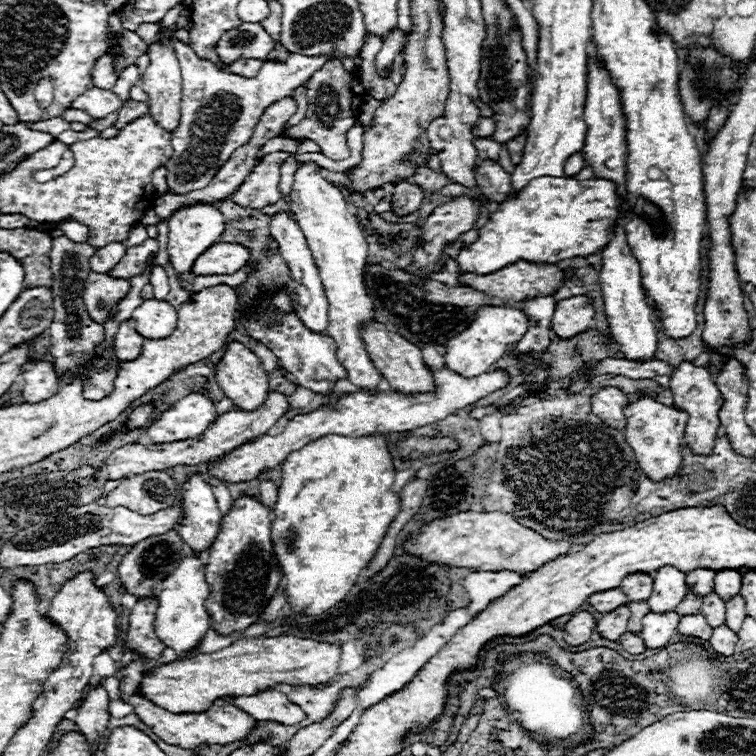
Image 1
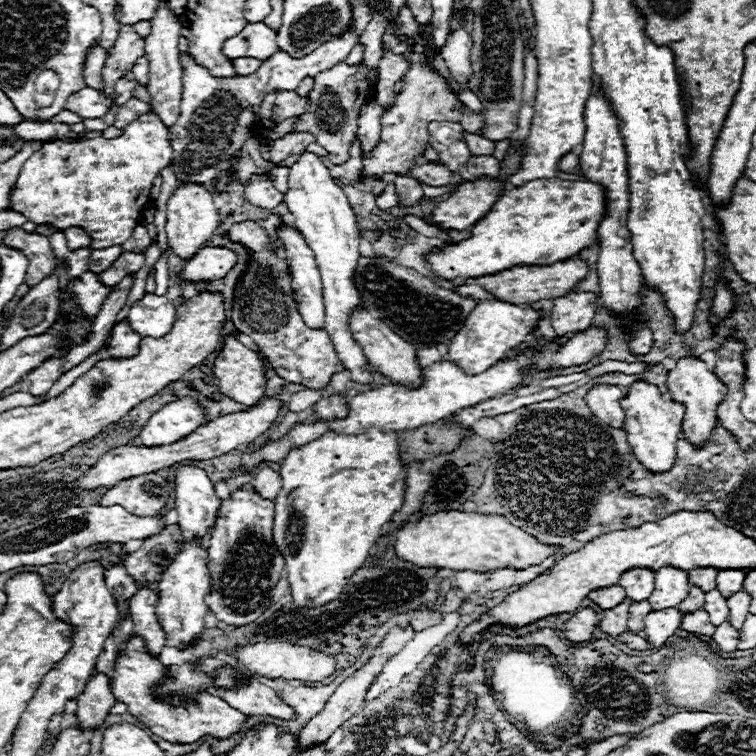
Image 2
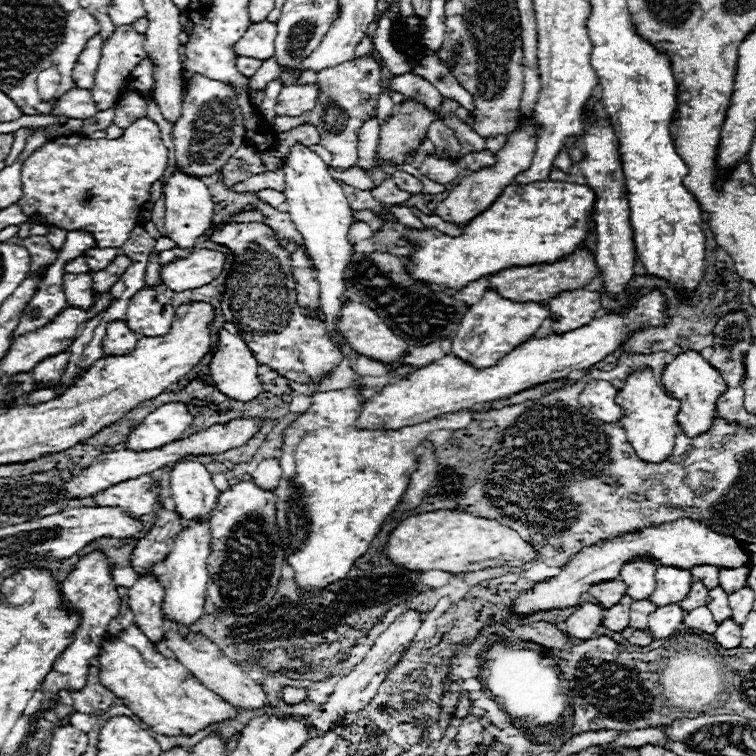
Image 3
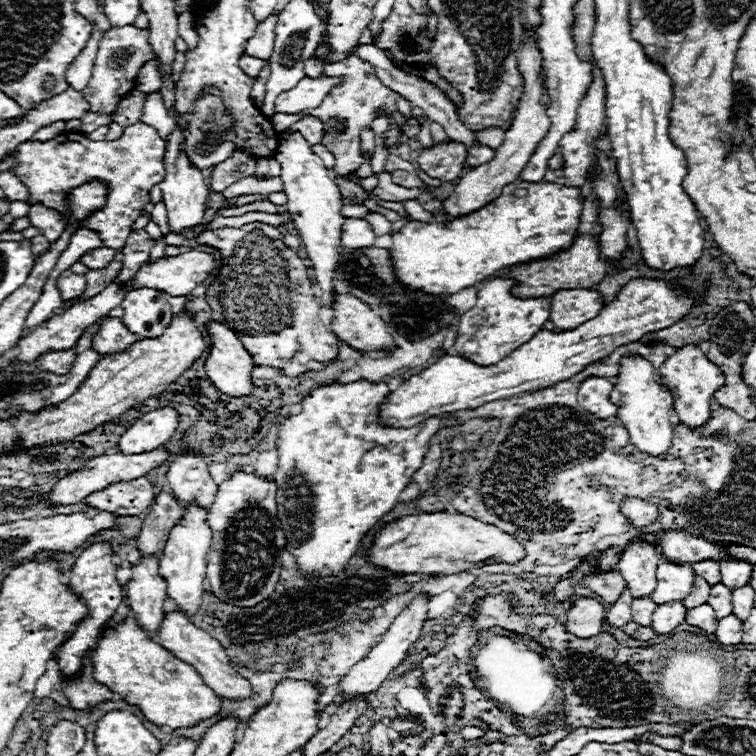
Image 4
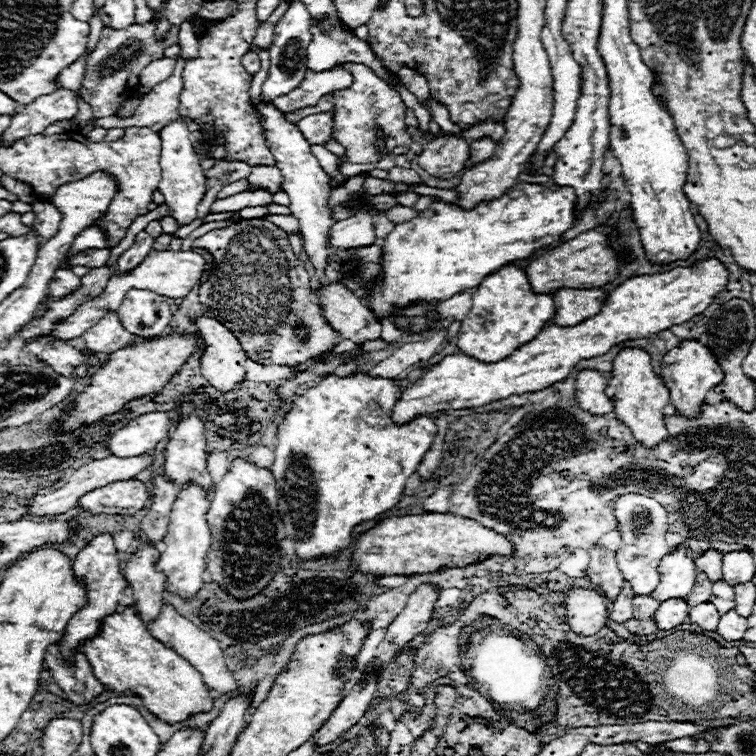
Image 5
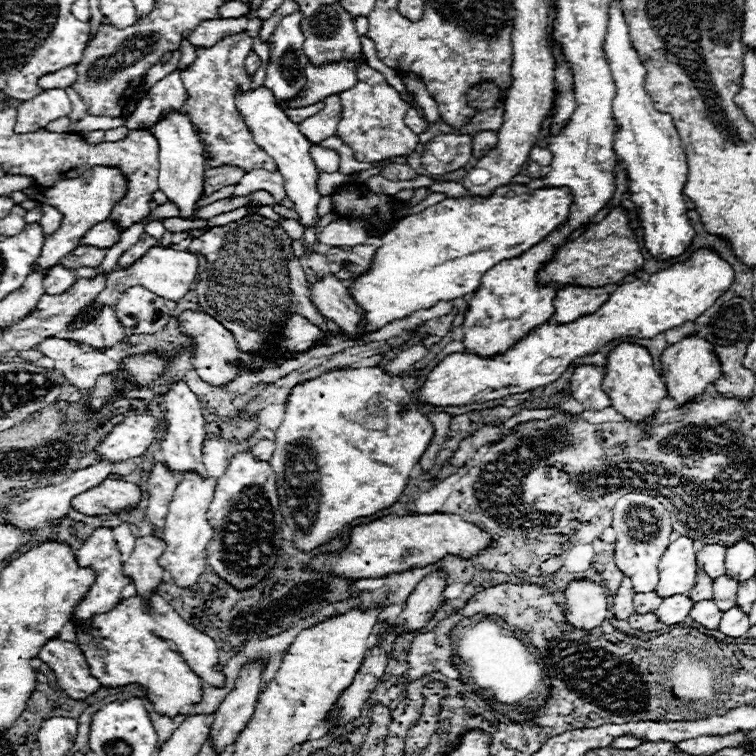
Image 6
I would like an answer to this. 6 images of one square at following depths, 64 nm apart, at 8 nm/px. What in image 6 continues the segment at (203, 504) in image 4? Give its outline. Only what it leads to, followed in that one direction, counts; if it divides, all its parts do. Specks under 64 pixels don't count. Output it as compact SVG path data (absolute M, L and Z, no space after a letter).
M176 382L170 386L170 390L160 400L162 410L166 412L166 432L160 442L160 454L158 460L166 464L166 468L172 468L172 472L198 472L198 476L208 478L208 472L202 464L202 444L206 440L206 422L202 418L202 408L198 398L190 392L190 388L184 382Z

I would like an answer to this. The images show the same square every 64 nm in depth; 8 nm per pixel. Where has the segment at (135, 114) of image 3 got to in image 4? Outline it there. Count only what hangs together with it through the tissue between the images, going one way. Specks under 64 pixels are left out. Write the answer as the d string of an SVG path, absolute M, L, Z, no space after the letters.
M130 92L130 96L124 96L122 102L118 104L118 108L114 110L112 118L116 124L120 124L122 128L126 126L132 126L134 122L138 122L142 118L142 108L144 108L144 100L146 100L146 94L144 92Z

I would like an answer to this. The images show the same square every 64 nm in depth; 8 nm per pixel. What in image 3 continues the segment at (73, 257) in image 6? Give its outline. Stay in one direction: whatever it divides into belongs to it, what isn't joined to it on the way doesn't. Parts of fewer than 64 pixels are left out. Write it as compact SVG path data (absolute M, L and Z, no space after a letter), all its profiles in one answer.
M90 248L90 252L86 252L86 262L90 272L98 272L102 268L110 266L110 260L114 260L122 250L118 248Z

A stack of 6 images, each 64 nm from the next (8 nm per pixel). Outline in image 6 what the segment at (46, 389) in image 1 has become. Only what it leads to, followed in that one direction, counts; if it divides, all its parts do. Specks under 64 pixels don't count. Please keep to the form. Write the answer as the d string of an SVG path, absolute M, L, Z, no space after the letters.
M46 338L40 344L40 352L54 360L54 370L80 390L90 390L100 374L116 370L116 362L110 360L104 352L84 352L84 348L74 346L62 338Z

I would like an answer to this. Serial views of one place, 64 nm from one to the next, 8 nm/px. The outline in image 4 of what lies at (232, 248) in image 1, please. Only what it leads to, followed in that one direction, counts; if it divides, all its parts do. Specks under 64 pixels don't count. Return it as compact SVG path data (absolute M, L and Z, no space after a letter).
M184 252L172 258L148 262L136 274L136 288L164 290L170 296L184 296L202 284L216 270L216 260L208 252Z

